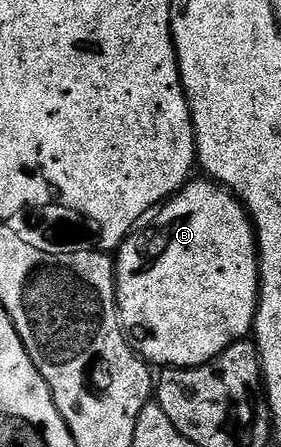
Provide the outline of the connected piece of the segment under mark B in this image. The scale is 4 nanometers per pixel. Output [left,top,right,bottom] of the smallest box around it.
[116,178,258,369]

